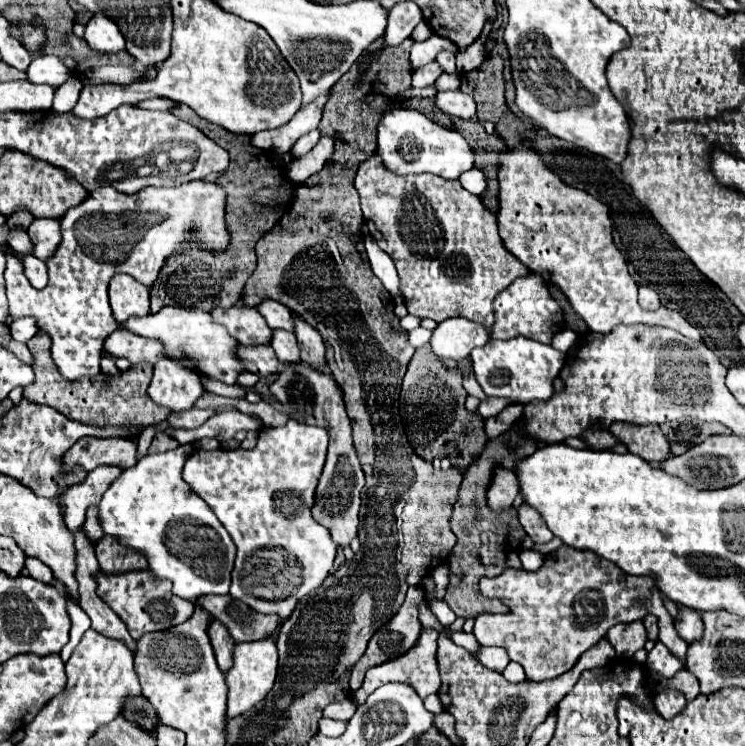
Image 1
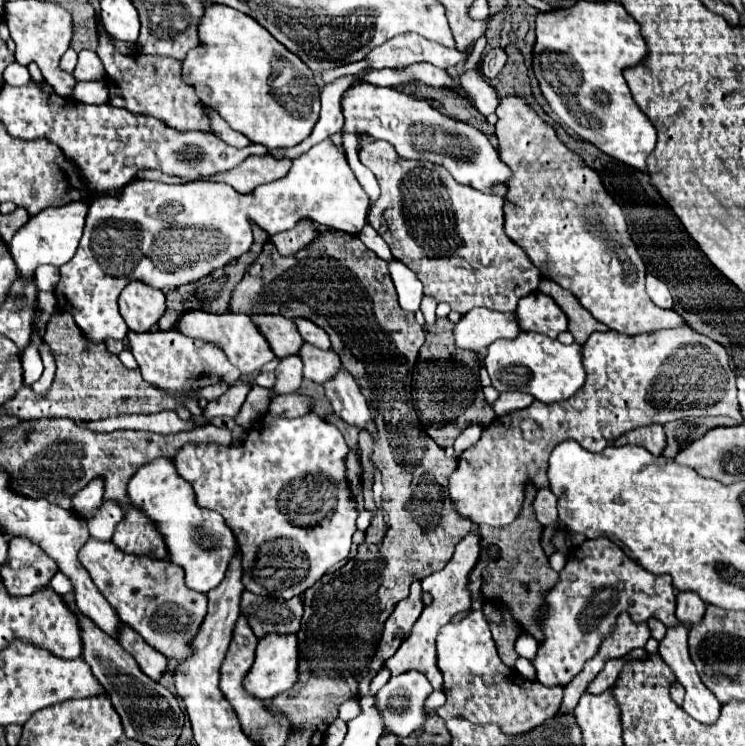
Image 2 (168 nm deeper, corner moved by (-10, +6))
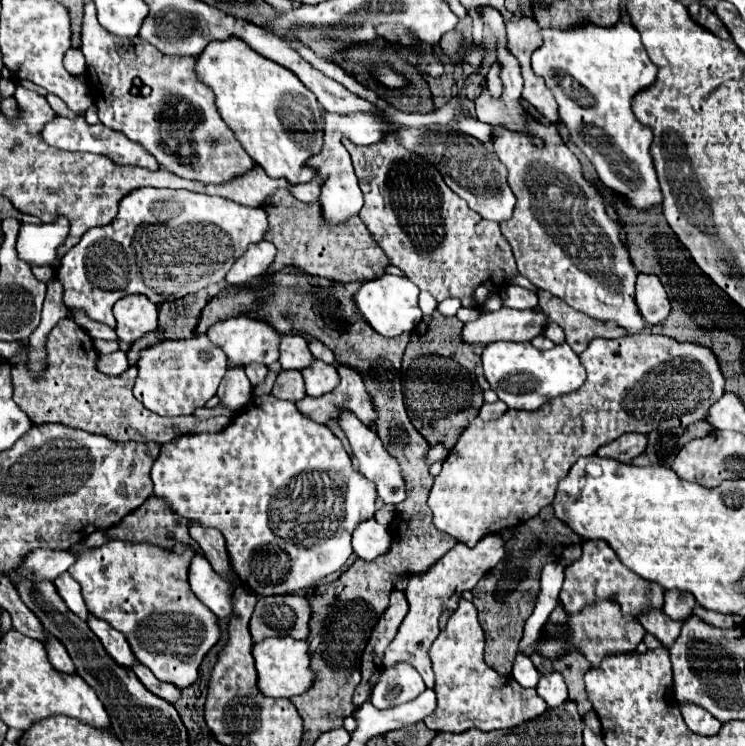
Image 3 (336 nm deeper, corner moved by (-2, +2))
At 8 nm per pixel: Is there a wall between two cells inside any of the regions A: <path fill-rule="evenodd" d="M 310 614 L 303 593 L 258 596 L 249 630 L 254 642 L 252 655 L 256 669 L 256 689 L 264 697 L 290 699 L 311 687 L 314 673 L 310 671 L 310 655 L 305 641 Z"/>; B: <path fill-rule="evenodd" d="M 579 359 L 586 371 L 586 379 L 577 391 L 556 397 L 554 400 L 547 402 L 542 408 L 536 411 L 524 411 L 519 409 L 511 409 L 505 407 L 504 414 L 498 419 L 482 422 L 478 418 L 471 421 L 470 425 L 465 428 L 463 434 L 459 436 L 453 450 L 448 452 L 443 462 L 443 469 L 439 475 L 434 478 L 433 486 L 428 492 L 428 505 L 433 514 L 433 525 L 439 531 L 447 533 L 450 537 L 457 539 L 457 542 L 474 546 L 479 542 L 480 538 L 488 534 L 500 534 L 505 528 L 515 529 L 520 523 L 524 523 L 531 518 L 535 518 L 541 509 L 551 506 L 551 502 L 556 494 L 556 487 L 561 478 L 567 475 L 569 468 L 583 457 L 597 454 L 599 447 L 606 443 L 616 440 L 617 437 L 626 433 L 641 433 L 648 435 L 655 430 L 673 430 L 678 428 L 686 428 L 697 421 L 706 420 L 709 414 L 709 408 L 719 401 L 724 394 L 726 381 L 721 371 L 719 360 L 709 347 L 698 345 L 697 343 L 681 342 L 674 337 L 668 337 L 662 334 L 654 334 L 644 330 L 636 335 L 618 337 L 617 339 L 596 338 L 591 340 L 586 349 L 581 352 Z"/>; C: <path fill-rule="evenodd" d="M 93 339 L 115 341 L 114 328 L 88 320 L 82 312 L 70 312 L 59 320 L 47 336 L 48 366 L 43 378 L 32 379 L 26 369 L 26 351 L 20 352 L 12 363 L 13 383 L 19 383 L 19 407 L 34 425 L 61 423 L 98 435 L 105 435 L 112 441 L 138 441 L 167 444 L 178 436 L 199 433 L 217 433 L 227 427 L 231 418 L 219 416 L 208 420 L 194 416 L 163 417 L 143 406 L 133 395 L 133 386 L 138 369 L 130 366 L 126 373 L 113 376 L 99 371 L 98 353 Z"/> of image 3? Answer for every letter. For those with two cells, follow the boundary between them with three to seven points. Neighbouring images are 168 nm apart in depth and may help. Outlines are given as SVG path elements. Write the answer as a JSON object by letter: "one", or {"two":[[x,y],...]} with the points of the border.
{"A":{"two":[[304,640],[291,636],[269,636],[254,643]]},"B":"one","C":{"two":[[68,315],[86,331],[92,340]]}}

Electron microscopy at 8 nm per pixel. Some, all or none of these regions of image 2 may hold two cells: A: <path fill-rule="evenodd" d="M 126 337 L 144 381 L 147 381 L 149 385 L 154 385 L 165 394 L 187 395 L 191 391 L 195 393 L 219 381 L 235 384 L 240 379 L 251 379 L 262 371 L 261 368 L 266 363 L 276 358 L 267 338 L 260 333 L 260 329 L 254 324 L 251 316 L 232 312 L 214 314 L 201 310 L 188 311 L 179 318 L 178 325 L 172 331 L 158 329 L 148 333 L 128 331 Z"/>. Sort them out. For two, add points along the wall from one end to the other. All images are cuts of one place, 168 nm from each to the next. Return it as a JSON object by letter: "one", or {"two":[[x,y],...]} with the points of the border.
{"A":{"two":[[175,329],[218,346],[238,370],[242,378]]}}

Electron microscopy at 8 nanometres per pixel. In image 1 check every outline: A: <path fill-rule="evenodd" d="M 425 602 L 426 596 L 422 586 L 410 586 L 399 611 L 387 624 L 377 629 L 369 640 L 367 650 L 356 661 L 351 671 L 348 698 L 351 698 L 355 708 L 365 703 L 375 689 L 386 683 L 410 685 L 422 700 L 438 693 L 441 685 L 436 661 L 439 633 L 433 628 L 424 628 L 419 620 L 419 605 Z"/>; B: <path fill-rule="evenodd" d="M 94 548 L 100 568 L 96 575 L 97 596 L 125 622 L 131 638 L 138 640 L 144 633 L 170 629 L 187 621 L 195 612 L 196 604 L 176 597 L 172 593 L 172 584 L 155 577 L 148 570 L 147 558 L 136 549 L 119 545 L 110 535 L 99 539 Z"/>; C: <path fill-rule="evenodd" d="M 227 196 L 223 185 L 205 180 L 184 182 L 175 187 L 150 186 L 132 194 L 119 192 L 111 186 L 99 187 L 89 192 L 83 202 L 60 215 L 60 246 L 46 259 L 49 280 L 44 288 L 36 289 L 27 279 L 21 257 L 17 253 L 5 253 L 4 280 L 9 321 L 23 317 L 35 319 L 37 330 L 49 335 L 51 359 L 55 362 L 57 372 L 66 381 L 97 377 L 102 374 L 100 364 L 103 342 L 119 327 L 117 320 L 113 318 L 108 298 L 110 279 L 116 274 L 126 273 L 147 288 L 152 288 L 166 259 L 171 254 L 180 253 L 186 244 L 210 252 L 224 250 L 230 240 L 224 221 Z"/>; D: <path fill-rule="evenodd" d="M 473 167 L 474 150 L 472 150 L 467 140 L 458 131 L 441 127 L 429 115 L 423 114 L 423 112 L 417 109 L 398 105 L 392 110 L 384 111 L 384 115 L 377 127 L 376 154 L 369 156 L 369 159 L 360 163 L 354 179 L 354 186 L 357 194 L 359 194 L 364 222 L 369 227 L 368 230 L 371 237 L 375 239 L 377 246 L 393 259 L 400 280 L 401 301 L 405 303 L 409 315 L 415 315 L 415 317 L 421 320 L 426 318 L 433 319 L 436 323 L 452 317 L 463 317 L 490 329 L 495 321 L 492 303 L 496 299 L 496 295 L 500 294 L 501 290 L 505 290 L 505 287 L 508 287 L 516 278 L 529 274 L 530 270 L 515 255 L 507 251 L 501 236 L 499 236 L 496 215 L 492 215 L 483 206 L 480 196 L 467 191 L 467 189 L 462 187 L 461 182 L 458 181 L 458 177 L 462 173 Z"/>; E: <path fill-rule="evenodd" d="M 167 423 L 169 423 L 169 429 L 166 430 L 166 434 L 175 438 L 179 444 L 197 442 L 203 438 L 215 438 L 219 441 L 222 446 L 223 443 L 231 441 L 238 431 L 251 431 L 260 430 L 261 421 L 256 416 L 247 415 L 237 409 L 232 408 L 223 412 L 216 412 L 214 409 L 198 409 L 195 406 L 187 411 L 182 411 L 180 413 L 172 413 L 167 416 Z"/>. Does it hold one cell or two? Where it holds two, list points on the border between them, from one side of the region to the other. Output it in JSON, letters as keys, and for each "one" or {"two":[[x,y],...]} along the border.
{"A":{"two":[[423,627],[409,650],[370,667],[365,672],[362,683],[350,691]]},"B":{"two":[[147,570],[137,569],[110,574],[100,571]]},"C":"one","D":{"two":[[376,154],[380,157],[384,166],[397,175],[430,172],[441,177],[457,179]]},"E":{"two":[[216,413],[196,428],[169,428]]}}

